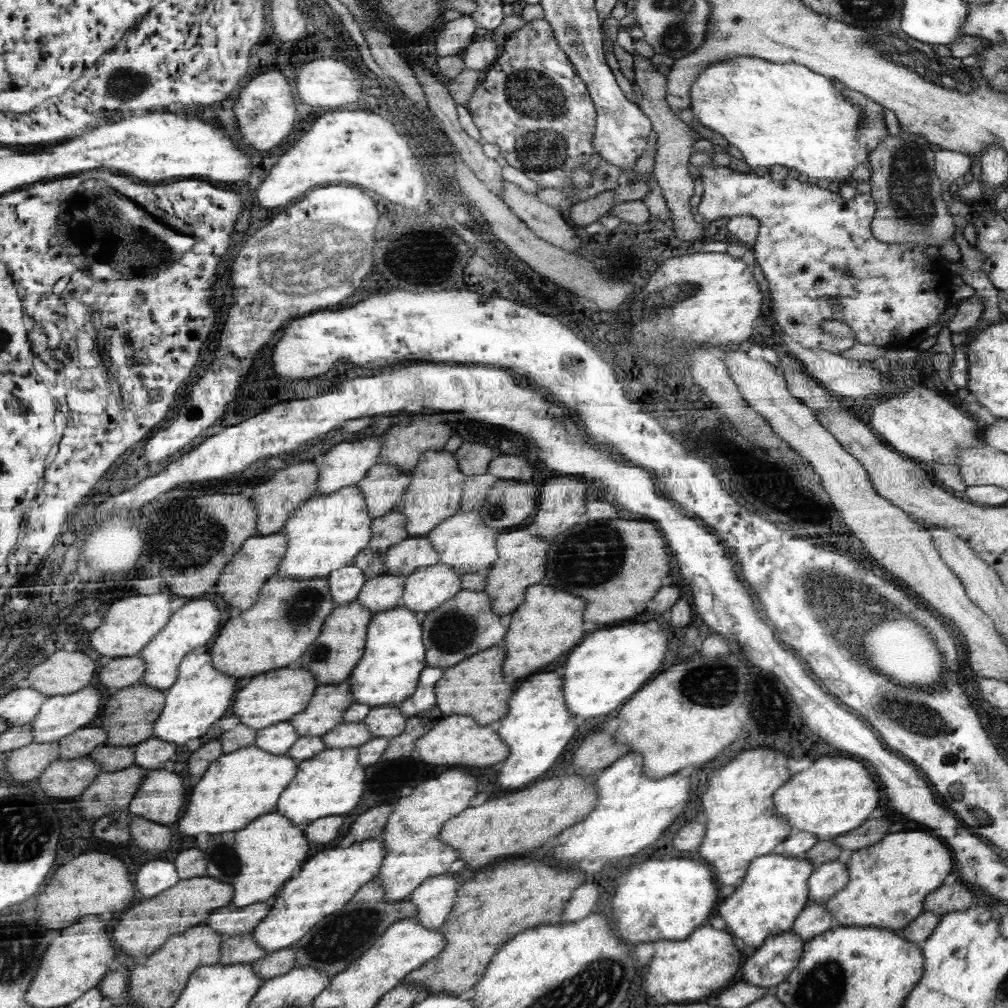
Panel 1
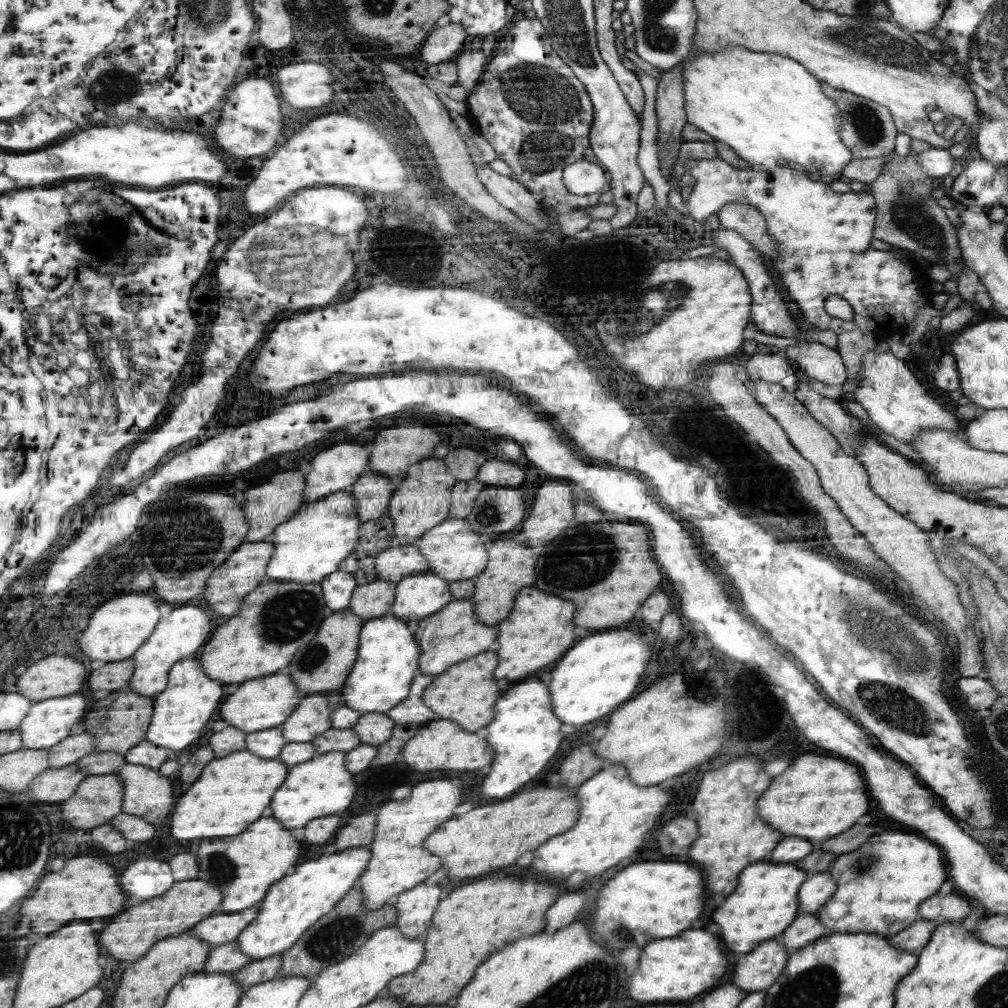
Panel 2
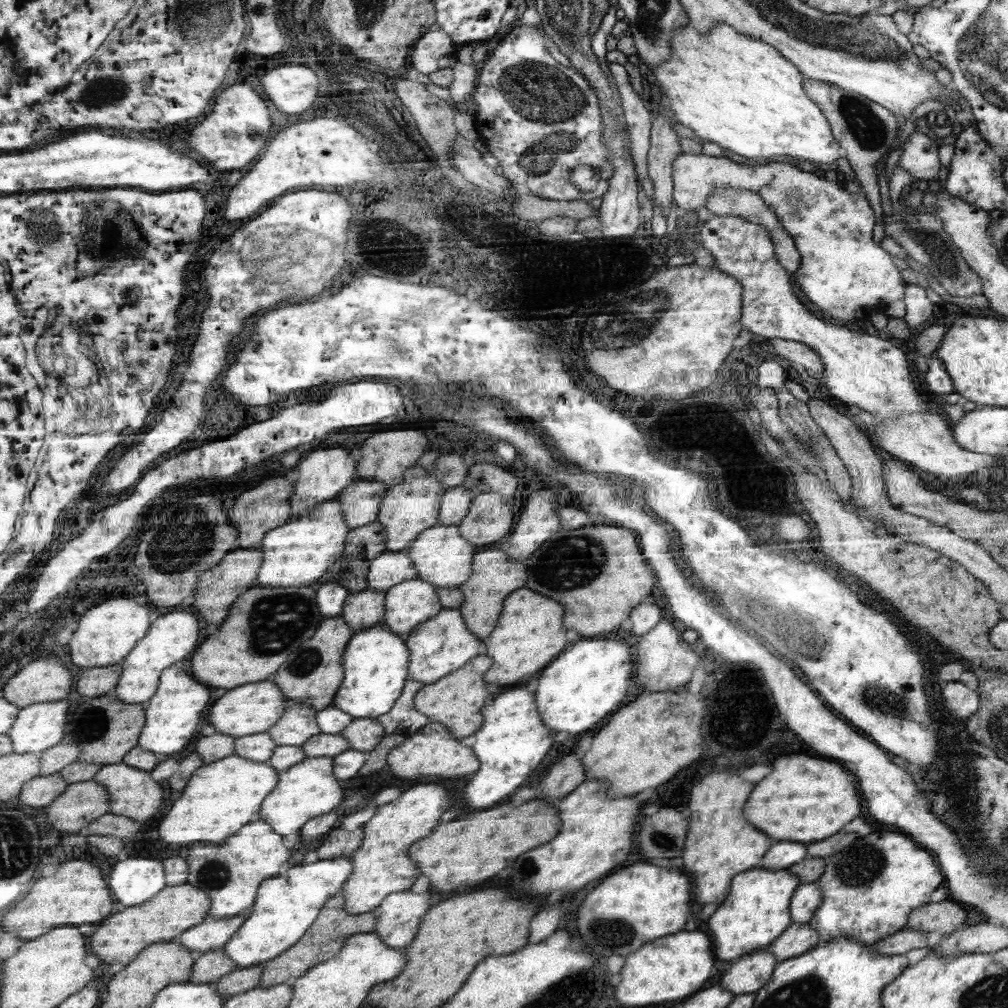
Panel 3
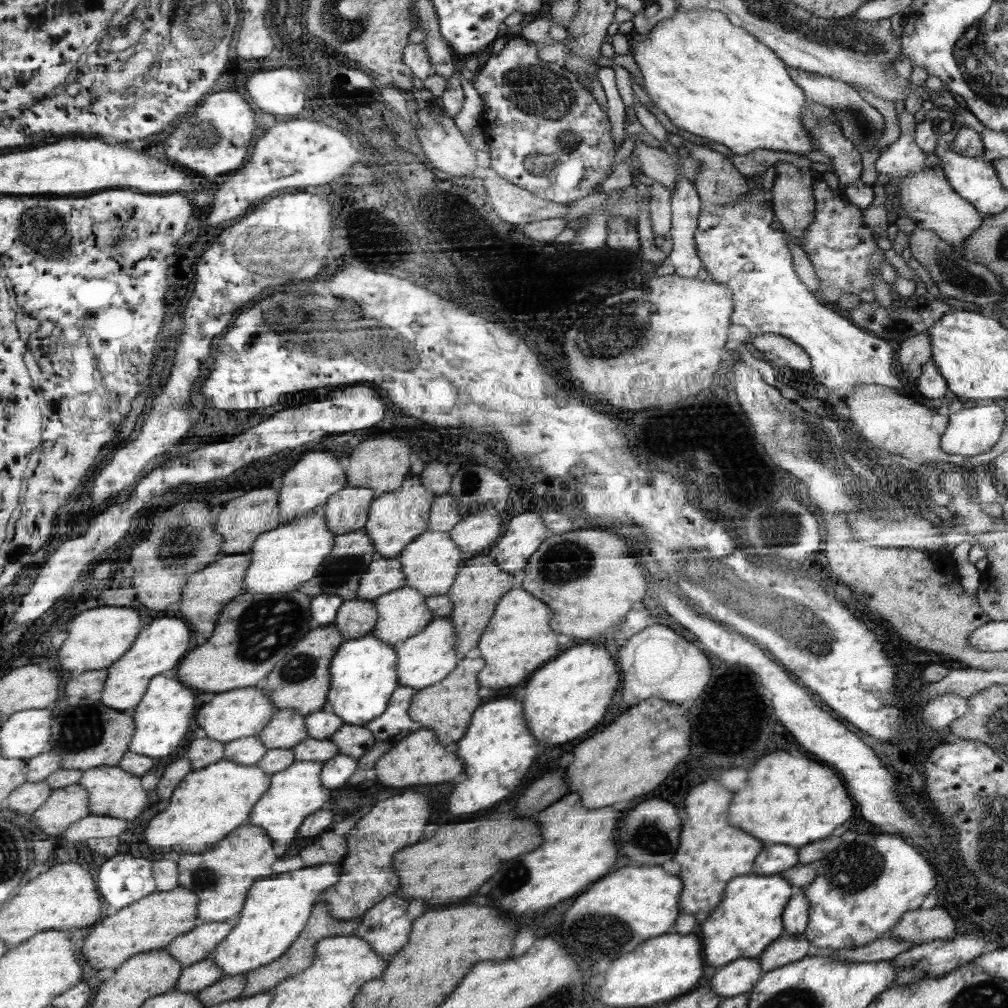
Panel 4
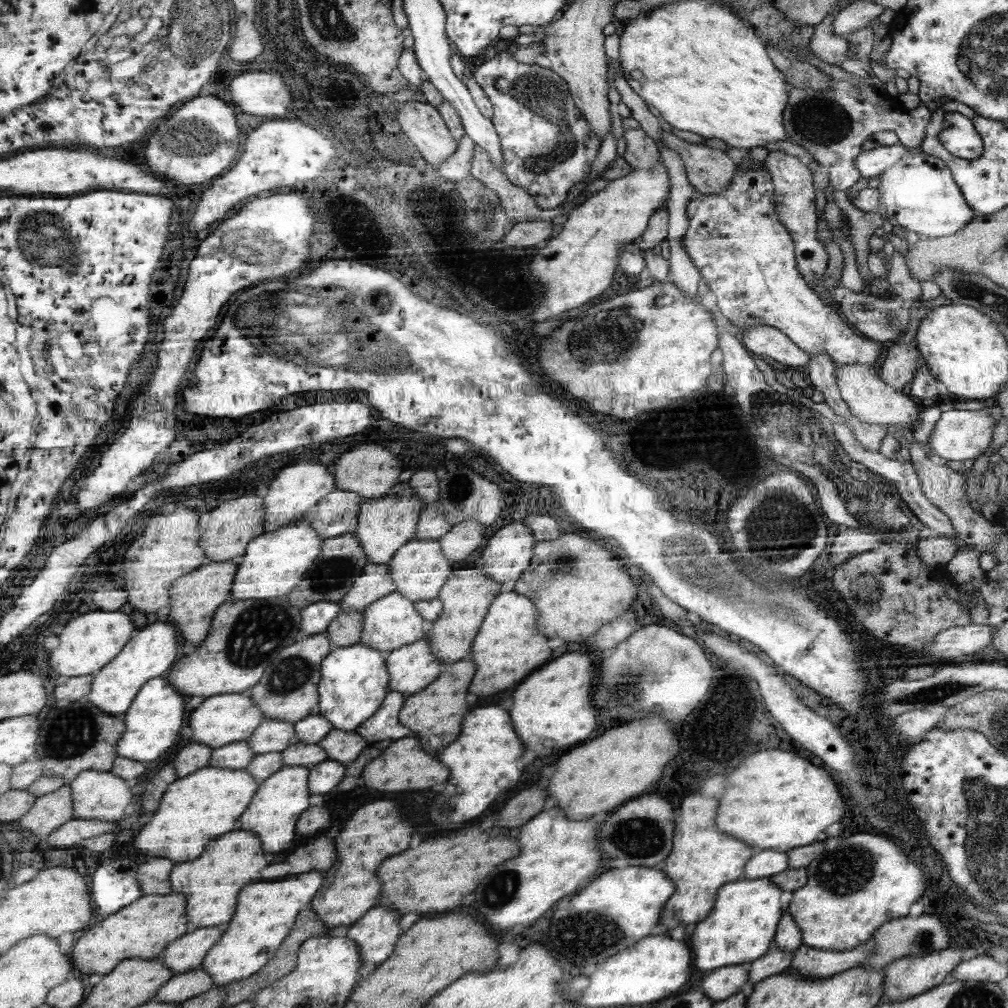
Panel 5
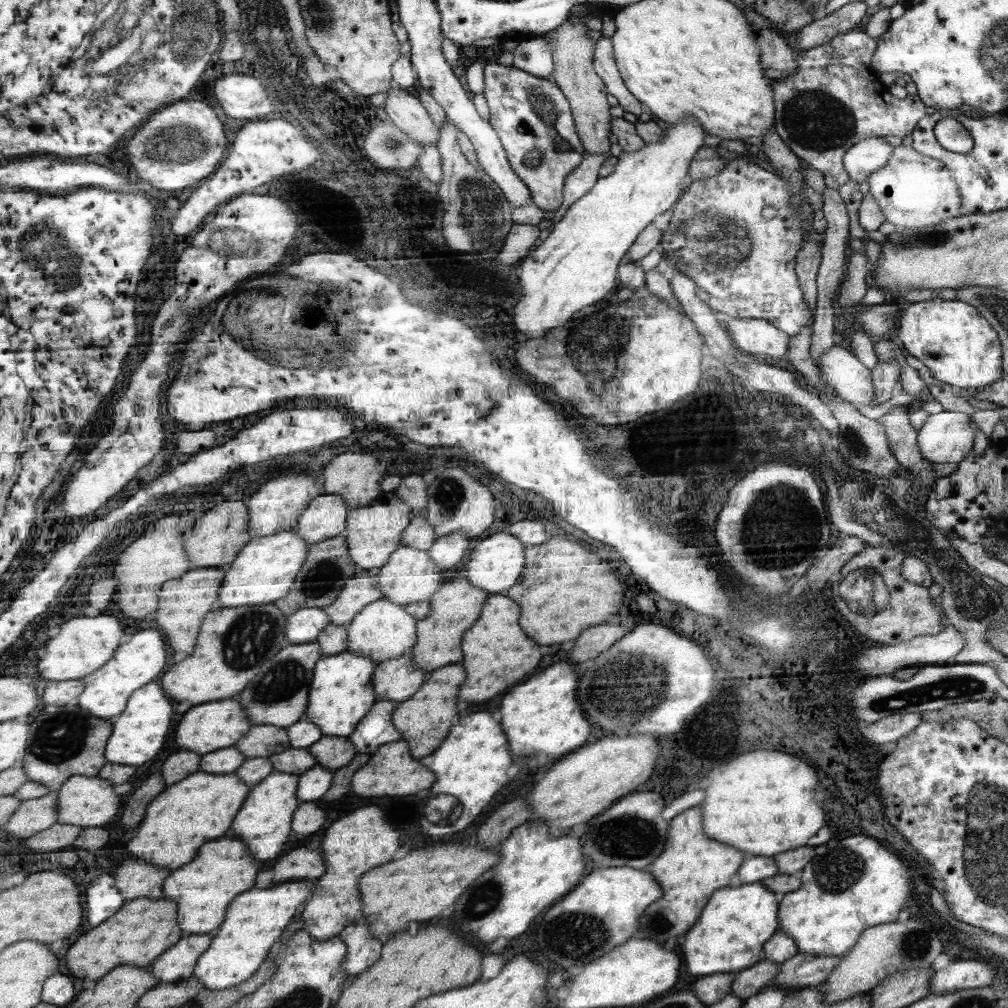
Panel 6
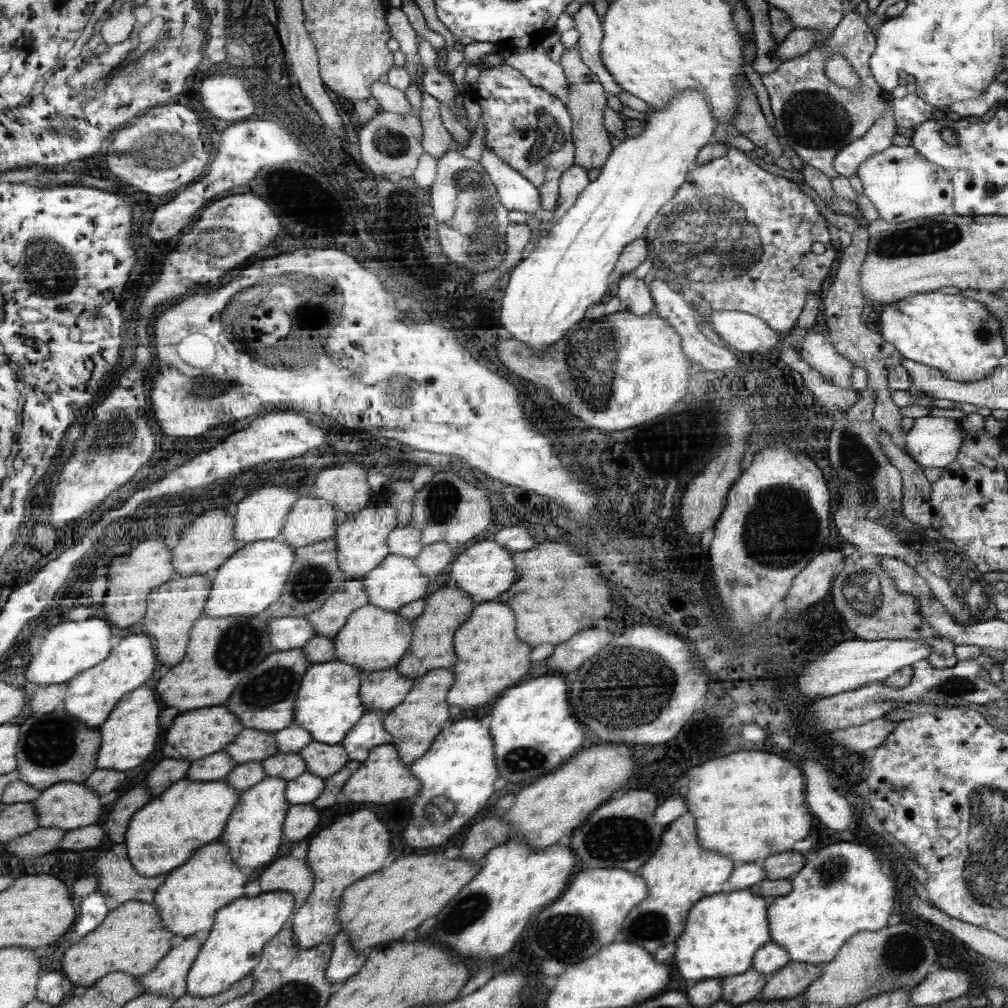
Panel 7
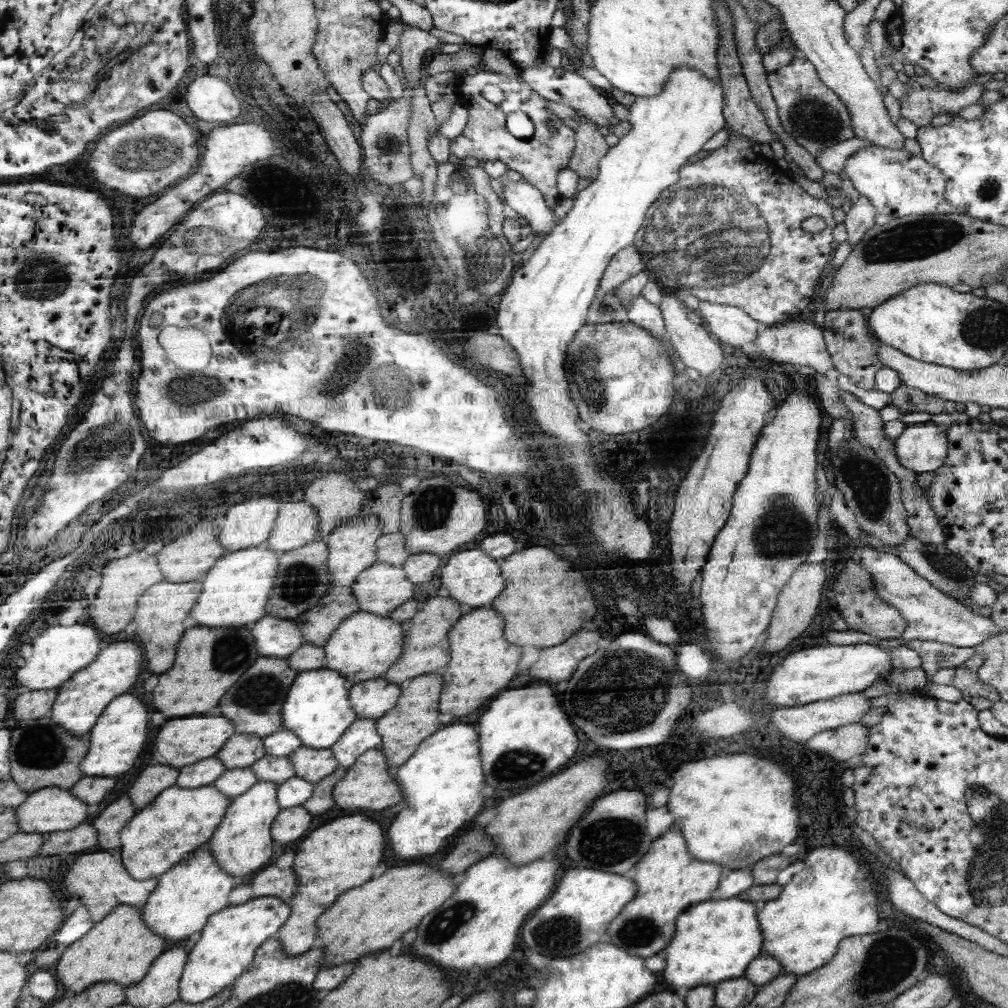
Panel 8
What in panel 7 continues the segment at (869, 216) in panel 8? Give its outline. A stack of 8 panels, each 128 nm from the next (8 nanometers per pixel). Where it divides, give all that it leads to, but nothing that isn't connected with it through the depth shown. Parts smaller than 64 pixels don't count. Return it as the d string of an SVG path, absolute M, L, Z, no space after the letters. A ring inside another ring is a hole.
M858 227L852 235L852 242L846 247L839 257L839 265L836 267L834 277L827 283L823 291L822 312L826 319L828 338L837 348L838 352L854 364L854 367L866 372L867 388L876 392L876 406L873 410L873 420L879 429L890 433L890 437L898 447L906 450L906 431L902 429L902 414L900 408L892 401L891 391L888 384L888 371L902 364L904 358L898 353L894 344L890 344L882 338L882 335L872 326L862 321L862 310L867 298L864 298L862 286L860 286L860 265L869 250L868 229Z

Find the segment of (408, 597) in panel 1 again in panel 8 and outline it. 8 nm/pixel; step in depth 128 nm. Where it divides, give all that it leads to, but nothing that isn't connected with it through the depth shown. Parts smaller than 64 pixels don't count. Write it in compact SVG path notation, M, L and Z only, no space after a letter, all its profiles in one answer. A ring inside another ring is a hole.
M360 609L342 621L336 633L323 646L326 652L323 668L330 668L338 671L338 674L344 674L350 680L350 684L381 677L389 672L404 652L403 629L402 624L392 618L370 614Z

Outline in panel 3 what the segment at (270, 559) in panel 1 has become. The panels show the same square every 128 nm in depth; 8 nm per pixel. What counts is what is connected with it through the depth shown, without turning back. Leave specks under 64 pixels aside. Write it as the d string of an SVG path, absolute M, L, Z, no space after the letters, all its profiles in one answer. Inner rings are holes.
M234 548L231 553L226 554L224 560L220 561L214 570L206 570L206 574L200 574L197 582L196 593L192 608L196 614L206 620L212 626L220 626L230 612L230 608L239 597L257 582L259 571L264 561L264 552L261 549Z

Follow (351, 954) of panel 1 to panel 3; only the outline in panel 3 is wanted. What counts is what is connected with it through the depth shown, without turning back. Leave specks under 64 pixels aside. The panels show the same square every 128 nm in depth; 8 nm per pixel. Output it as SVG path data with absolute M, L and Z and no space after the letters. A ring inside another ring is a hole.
M334 896L327 902L315 924L310 926L308 932L296 945L285 950L280 957L273 958L272 961L266 961L263 964L264 969L262 969L262 977L258 981L258 986L292 984L292 981L308 973L314 966L336 957L342 948L345 948L345 941L350 937L358 933L374 932L378 924L378 916L374 911L364 914L350 914L345 904L347 904L346 898L342 898L342 896Z

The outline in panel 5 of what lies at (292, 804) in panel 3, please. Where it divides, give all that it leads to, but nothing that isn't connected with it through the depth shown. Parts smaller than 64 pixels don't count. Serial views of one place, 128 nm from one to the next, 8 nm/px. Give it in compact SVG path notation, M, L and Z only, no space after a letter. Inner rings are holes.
M286 766L276 771L270 778L261 781L261 786L253 798L252 804L246 809L241 817L240 828L242 830L252 830L258 834L266 850L270 854L280 852L290 846L290 842L296 836L296 821L306 808L312 804L308 798L312 793L309 787L309 776L311 768L306 766Z

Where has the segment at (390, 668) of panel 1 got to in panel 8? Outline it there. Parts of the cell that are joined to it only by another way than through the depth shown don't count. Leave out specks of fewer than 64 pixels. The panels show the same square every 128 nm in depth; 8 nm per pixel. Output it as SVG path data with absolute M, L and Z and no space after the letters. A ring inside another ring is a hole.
M322 668L298 672L282 708L283 728L292 730L303 746L331 748L344 731L358 718L349 698L350 680L336 670Z

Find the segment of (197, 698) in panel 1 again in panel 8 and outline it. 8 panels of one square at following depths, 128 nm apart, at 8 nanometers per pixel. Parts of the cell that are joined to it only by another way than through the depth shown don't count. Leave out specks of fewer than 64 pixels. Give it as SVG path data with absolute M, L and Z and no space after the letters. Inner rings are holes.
M123 694L114 698L112 704L106 708L94 728L90 729L87 738L90 740L89 752L82 760L81 770L85 776L118 776L130 770L136 762L144 744L148 740L148 710L146 706L130 694Z

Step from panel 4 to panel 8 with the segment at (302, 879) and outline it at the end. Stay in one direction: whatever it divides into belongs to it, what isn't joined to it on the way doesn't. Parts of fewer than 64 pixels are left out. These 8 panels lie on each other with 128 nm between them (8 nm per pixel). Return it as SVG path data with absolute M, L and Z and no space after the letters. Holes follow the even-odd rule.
M276 897L254 898L239 905L230 905L229 909L221 910L210 916L208 924L202 929L202 934L189 945L189 960L181 976L181 998L184 1002L198 1004L208 1001L221 990L230 988L237 978L248 969L256 959L258 948L265 944L289 920L292 908Z

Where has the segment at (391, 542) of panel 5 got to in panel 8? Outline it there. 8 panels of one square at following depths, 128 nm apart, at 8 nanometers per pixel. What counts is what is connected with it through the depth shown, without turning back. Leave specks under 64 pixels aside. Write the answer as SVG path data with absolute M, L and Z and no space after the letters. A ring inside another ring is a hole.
M364 513L357 514L352 520L338 526L326 536L324 541L329 544L328 572L333 581L332 587L352 588L354 581L376 563L376 540L383 533L382 520L376 514Z

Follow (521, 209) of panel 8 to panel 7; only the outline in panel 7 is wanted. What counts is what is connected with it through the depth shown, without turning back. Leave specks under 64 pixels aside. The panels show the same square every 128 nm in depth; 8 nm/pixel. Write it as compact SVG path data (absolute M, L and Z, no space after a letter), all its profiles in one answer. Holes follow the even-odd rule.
M486 146L478 162L485 167L490 178L493 178L494 186L497 186L498 194L501 194L506 207L534 216L540 215L541 191L525 175L508 166L498 154L494 154Z

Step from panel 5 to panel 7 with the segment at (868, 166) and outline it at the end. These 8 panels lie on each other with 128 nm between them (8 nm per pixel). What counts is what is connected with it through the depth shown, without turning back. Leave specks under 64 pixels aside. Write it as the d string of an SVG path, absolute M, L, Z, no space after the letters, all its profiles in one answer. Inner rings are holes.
M886 111L865 137L854 140L837 155L835 167L838 174L848 178L854 176L860 169L860 163L892 146L892 140L896 134L893 111Z

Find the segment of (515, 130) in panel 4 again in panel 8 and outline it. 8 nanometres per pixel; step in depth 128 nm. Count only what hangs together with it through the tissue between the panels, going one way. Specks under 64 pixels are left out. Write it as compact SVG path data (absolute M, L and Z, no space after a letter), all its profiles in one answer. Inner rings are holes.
M478 72L474 76L458 79L458 102L468 109L468 122L461 138L450 142L450 153L458 158L473 156L478 160L501 160L508 169L512 169L526 180L538 187L545 196L545 201L553 208L562 199L557 189L557 176L561 170L568 168L572 160L572 152L577 147L574 130L558 120L550 110L546 110L548 99L538 95L521 77L508 77L494 72ZM486 85L498 85L504 91L505 100L500 104L492 104L482 96ZM512 112L524 112L535 126L535 133L526 140L519 140L506 130L506 117Z

